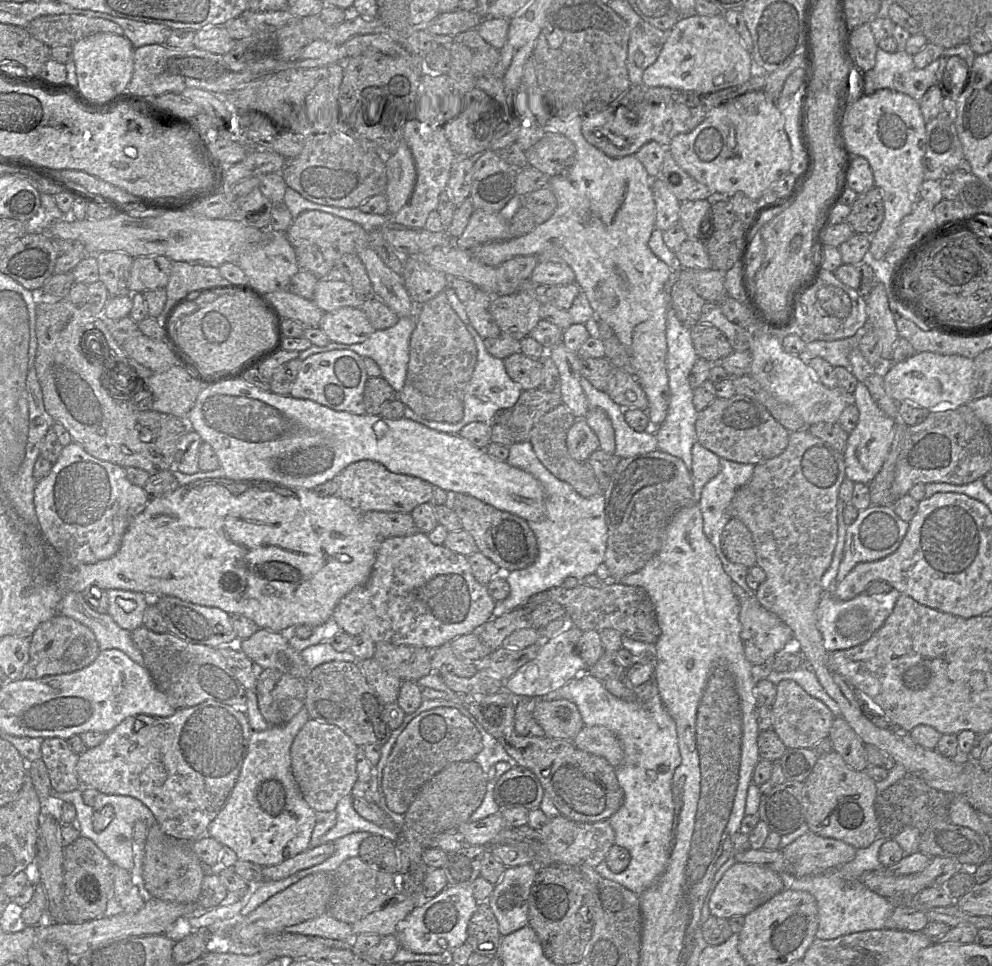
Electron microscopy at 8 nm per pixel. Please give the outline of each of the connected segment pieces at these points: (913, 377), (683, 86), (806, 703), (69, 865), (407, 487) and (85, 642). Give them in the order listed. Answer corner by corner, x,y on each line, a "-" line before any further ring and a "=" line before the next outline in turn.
919,352
903,362
892,364
882,372
886,394
896,401
910,402
925,409
939,403
951,403
952,407
969,404
972,398
974,362
960,355
941,355
=
723,15
682,17
666,34
666,41
656,60
643,73
646,87
665,87
679,91
709,95
746,83
752,77
752,57
743,47
737,31
724,19
=
782,680
776,685
776,696
770,707
772,730
787,749
811,748
822,739
828,738
835,716
820,700
807,694
797,683
=
80,836
63,848
63,914
68,923
85,922
104,915
107,902
113,897
113,864
88,838
=
361,460
344,468
332,480
337,483
336,496
360,512
380,511
410,513
416,506
432,502
433,485
414,476
395,474
382,464
=
60,614
42,622
30,639
29,661
21,674
25,679
38,679
80,670
91,664
100,652
95,636
87,626

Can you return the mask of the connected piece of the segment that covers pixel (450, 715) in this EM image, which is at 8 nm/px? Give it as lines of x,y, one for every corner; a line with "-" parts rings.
438,707
421,712
399,735
383,769
381,787
387,808
394,813
404,815
419,789
430,778
452,763
473,760
481,749
481,734
471,720
458,709

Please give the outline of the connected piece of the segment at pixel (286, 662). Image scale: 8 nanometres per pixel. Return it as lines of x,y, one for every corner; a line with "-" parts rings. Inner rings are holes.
259,628
241,641
241,651
261,669
278,670
300,679
306,679
311,670
280,632

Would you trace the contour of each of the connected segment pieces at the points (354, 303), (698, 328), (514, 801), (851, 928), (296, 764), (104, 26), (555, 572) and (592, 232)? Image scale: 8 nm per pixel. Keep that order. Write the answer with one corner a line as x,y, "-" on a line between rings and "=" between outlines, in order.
320,278
312,300
326,313
342,307
360,307
363,299
341,278
=
697,323
690,328
690,333
698,357
712,364
733,352
725,334
712,324
=
517,764
500,776
493,789
494,800
500,809
524,809
530,812
539,808
543,795
543,787
536,775
=
877,838
869,847
857,849
852,861
821,874
800,878
787,873
779,874
784,889
805,891
815,898
818,909
818,927
815,939
833,940
852,933
885,928
886,920
894,908
893,905
888,899
869,890
859,880
865,871
877,871
883,868
878,854
885,841
883,838
=
309,719
295,736
291,748
291,770
301,794
315,812
335,810
337,803
350,795
358,781
358,746
339,727
=
46,15
32,20
25,28
37,40
49,47
73,46
78,40
97,33
124,36
116,23
83,15
=
530,441
514,442
509,447
507,463
533,475
542,485
545,500
545,516
540,521
527,521
534,532
539,549
538,556
534,563
522,570
502,573
510,586
510,593
506,599
496,602
493,617
499,617
504,613
523,606
527,600
537,593
550,588
561,587
568,577
575,577
582,582
583,578
590,574
595,574
597,567
604,562
607,548
608,530
605,514
605,494
604,491
594,496
585,498
578,494
575,489
565,481
556,478
538,459
=
544,99
536,104
536,121
545,131
557,131
568,137
575,145
574,162
565,172
550,177
548,186
557,199
553,215
537,225
529,233
502,241
493,241
470,249
478,261
493,267
515,256
539,256
540,261
565,262
575,273
575,282
585,293
595,312
613,330
619,341
627,348
631,358
633,375
648,399
647,414
652,428
658,428
666,418
670,389
666,369
667,311
670,305
670,282
676,267
668,266
649,248
648,242
655,227
656,207
651,180
643,164
635,155
611,158
590,144
582,134
582,123
589,115
574,115
569,110
555,110

